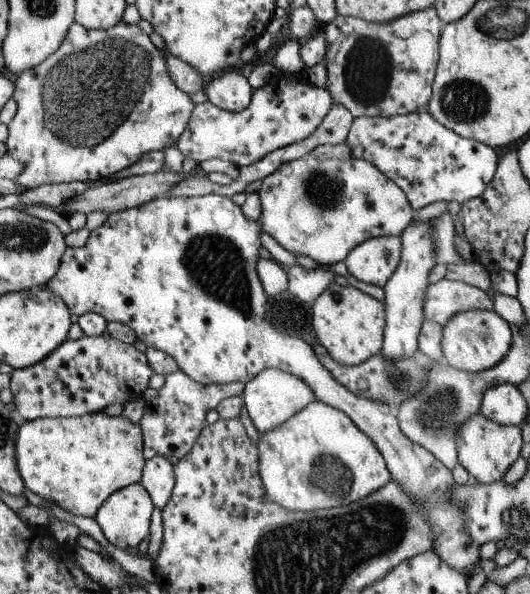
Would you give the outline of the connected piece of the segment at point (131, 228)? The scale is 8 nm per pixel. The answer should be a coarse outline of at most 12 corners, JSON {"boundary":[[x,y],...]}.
{"boundary":[[229,197],[107,214],[39,288],[196,383],[300,378],[372,440],[469,578],[450,470],[264,318]]}

